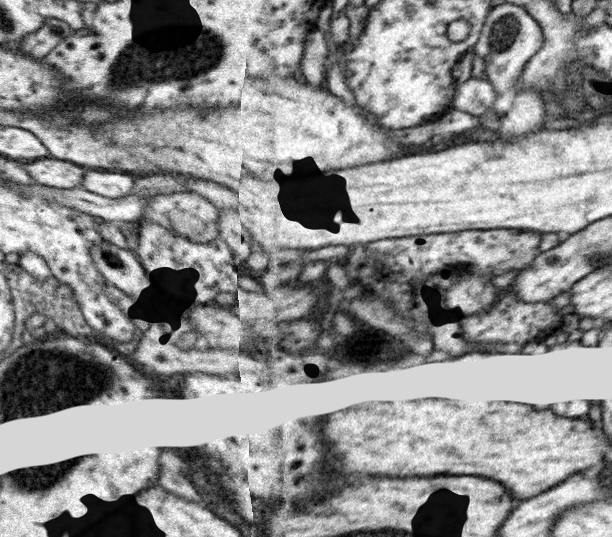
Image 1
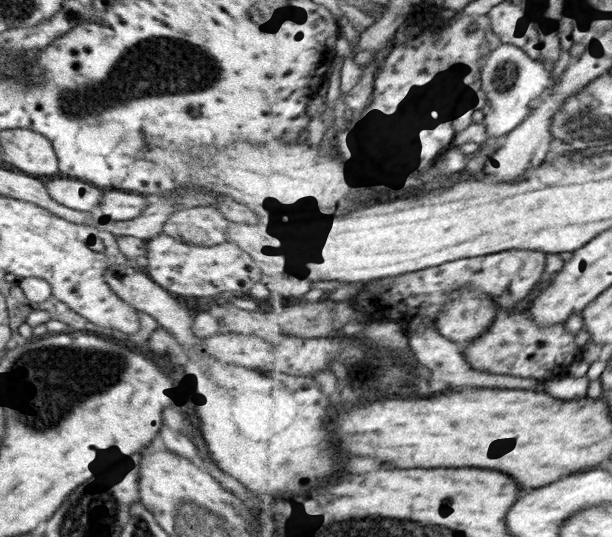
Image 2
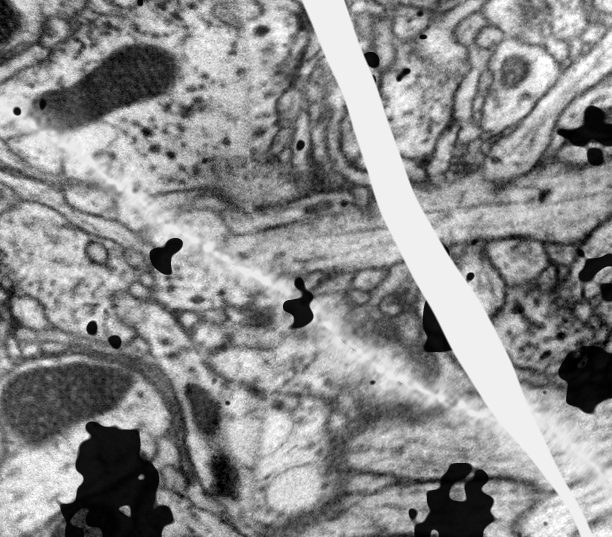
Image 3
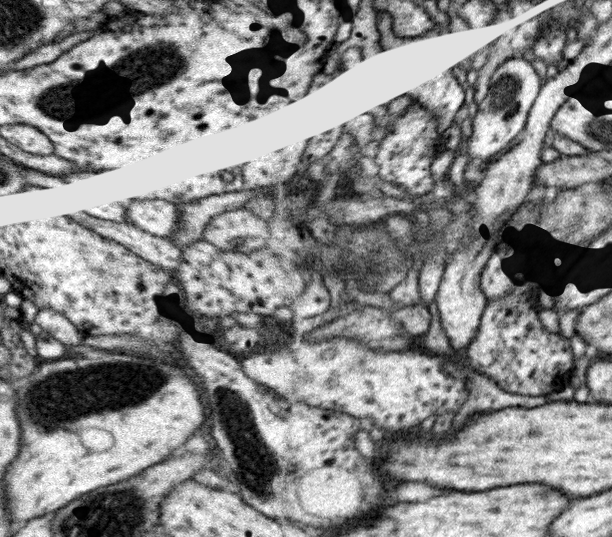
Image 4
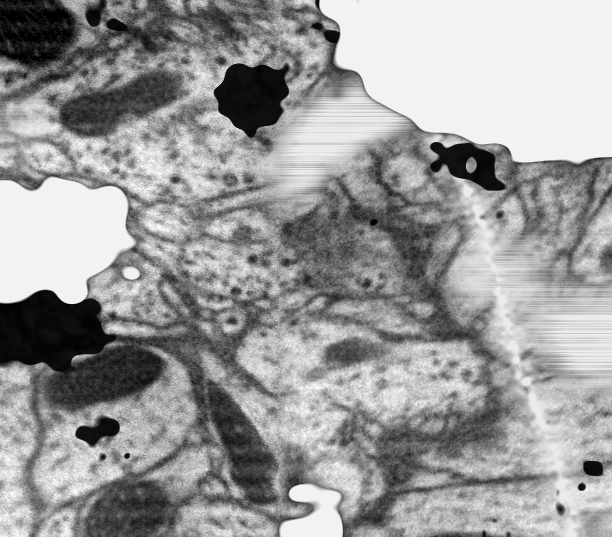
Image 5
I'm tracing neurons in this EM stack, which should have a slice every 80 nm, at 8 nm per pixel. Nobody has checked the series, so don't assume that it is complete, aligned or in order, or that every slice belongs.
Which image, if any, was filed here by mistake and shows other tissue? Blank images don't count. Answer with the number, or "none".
none

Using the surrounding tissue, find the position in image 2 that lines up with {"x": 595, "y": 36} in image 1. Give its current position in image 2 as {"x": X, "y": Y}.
{"x": 595, "y": 75}

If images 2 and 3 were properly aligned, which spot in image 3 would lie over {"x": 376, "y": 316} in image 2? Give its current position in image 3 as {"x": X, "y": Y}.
{"x": 369, "y": 311}

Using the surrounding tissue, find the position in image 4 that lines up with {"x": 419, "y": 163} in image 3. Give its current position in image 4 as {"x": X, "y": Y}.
{"x": 416, "y": 185}

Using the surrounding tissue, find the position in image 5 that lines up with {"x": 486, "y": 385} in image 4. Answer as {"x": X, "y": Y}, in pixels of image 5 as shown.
{"x": 492, "y": 375}

